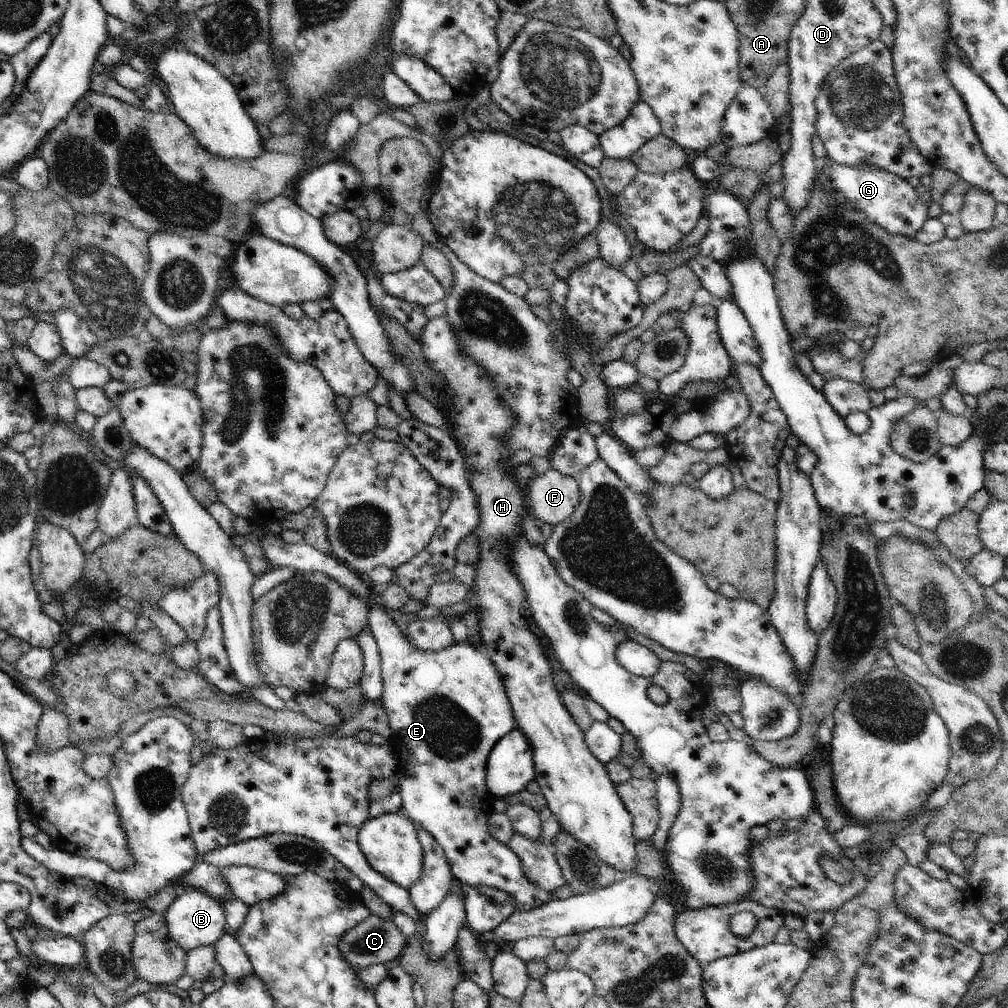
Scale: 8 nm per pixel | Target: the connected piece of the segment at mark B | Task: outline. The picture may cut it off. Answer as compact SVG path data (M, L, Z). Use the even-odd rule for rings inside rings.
M196 888L189 891L180 891L174 902L168 906L168 910L162 915L166 918L166 928L170 938L182 948L186 953L193 949L214 945L220 937L226 932L226 914L224 914L224 906L222 900L213 898L210 894L197 890Z

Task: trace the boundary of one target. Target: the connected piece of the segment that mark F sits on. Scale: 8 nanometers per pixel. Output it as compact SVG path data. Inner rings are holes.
M549 469L541 476L535 477L526 489L526 503L530 514L539 523L548 523L552 527L568 520L580 500L580 488L577 478L562 475Z

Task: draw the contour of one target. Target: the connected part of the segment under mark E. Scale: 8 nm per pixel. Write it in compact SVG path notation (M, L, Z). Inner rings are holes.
M373 602L370 612L368 612L368 625L370 626L369 630L376 640L381 655L381 676L384 688L384 692L382 692L382 703L384 710L387 712L389 726L393 733L386 744L394 748L396 760L398 760L394 779L397 784L397 790L400 792L402 798L402 808L400 808L399 814L412 821L417 828L426 830L426 832L442 846L442 849L446 852L452 875L455 877L455 880L463 886L492 886L492 888L504 890L504 892L508 892L508 894L514 898L514 904L516 904L517 910L534 910L534 908L538 908L538 906L542 907L542 904L546 904L546 902L552 899L550 892L540 890L536 884L532 884L532 882L526 878L524 870L522 870L520 858L518 858L506 844L497 842L488 834L487 823L490 813L492 812L491 806L493 800L490 797L486 785L486 766L488 758L494 746L516 725L514 710L512 710L512 704L510 704L510 700L508 700L506 688L504 688L504 684L502 684L502 680L500 680L500 674L498 674L496 664L490 660L490 656L487 656L482 649L474 648L474 646L470 646L470 644L456 643L450 646L450 648L444 648L444 650L438 652L418 650L412 642L406 640L401 628L388 616L388 612L386 612L379 602Z

